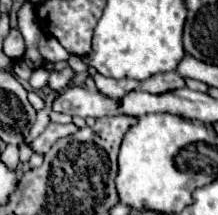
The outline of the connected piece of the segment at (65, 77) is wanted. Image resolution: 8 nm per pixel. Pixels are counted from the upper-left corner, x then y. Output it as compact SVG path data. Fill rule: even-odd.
M64 67L62 71L50 71L50 81L48 81L48 87L50 89L64 89L72 79L74 79L74 69L70 67Z

